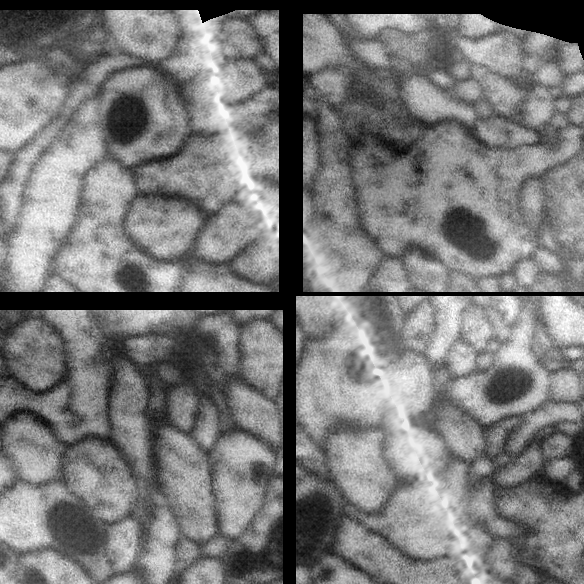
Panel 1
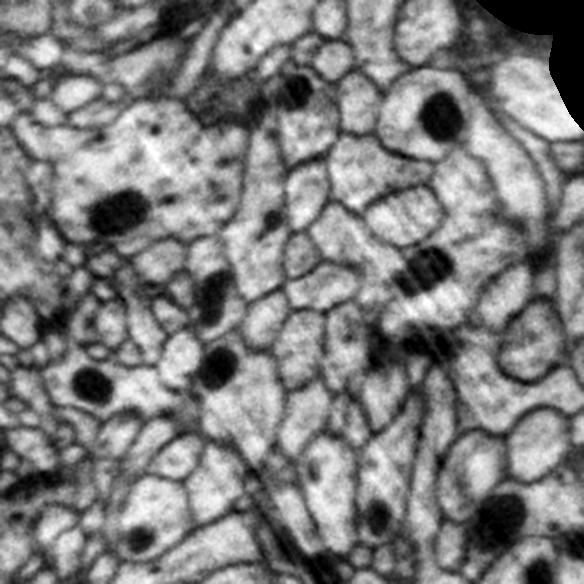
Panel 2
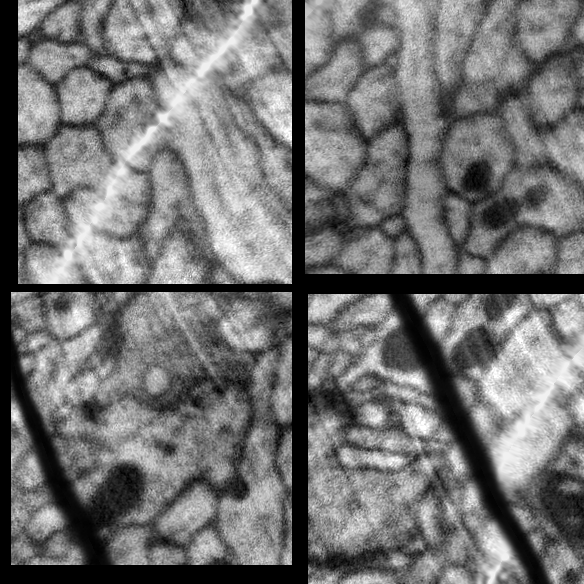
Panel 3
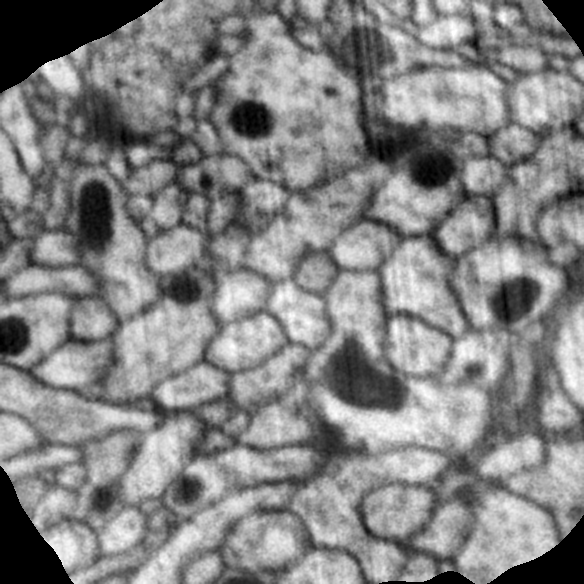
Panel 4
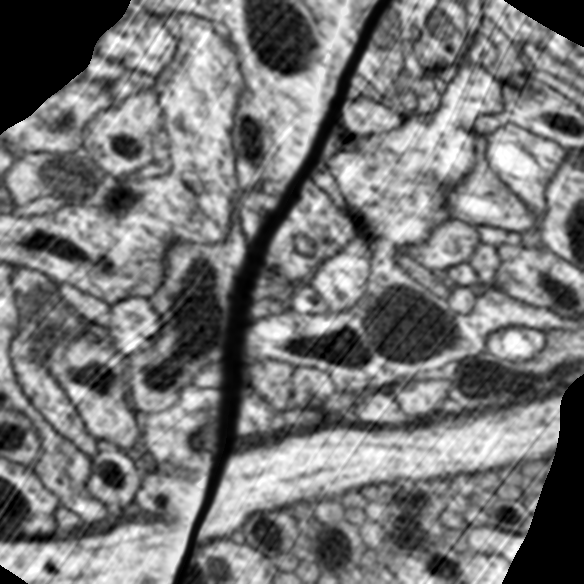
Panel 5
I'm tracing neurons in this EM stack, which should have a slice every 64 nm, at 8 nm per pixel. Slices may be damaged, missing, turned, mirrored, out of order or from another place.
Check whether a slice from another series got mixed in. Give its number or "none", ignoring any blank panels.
5

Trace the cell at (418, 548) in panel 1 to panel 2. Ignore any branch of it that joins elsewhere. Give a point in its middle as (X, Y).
(154, 520)

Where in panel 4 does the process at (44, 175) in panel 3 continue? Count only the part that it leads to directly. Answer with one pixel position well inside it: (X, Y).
(364, 249)

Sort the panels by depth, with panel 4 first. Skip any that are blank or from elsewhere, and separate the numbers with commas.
4, 2, 1, 3

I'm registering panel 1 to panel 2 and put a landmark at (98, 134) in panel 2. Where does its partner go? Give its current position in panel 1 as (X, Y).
(492, 155)

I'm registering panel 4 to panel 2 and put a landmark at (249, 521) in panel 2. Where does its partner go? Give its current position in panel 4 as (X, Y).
(85, 408)

